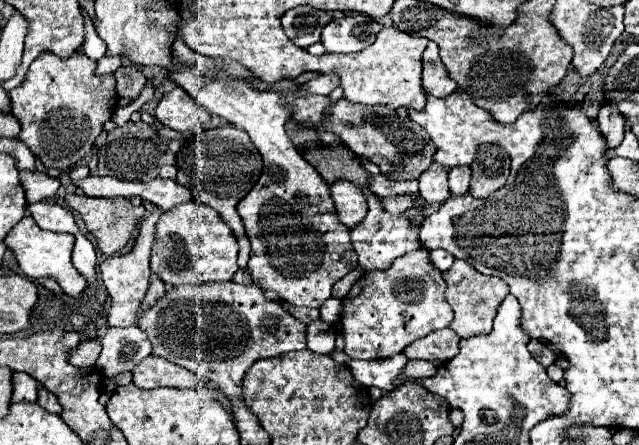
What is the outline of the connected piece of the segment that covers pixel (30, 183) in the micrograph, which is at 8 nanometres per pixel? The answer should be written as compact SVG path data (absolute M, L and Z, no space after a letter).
M21 172L19 174L19 180L25 188L25 196L27 196L27 202L33 204L33 202L41 202L45 198L51 198L55 196L57 188L59 188L59 180L57 178L51 178L47 174L41 174L41 172Z

